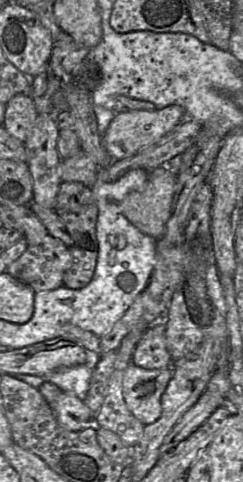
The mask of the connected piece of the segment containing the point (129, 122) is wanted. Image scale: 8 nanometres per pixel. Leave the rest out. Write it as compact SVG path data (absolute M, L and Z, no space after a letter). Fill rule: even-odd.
M179 105L117 113L103 136L104 147L113 160L129 158L171 132L182 122L184 115L185 110Z

